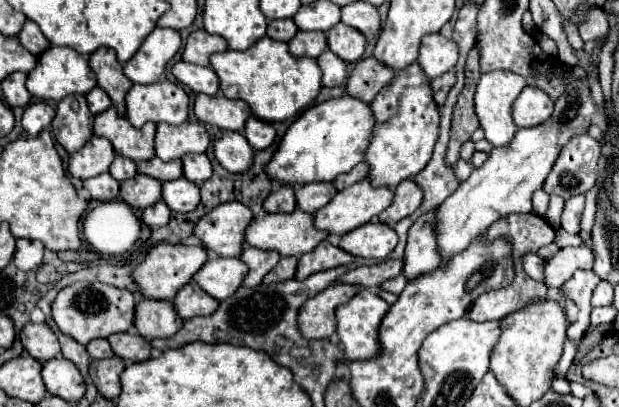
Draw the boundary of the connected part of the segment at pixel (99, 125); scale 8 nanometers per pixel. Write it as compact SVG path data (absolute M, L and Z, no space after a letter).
M110 106L104 114L98 114L94 120L94 136L108 138L116 154L134 162L150 160L154 156L154 132L156 124L152 122L146 122L140 130L136 130L128 118L116 114L114 106Z

